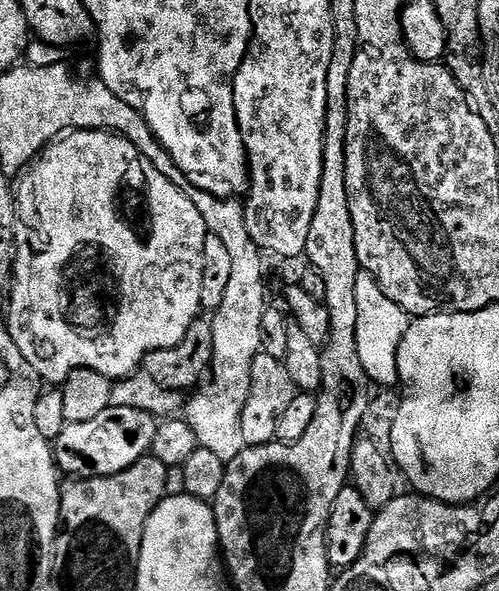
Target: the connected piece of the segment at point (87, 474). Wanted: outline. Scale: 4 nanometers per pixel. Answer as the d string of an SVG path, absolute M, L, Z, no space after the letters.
M113 406L108 407L106 413L98 413L98 417L90 421L66 423L54 442L57 468L65 476L81 479L122 473L151 452L157 426L157 416L142 413L142 409Z

